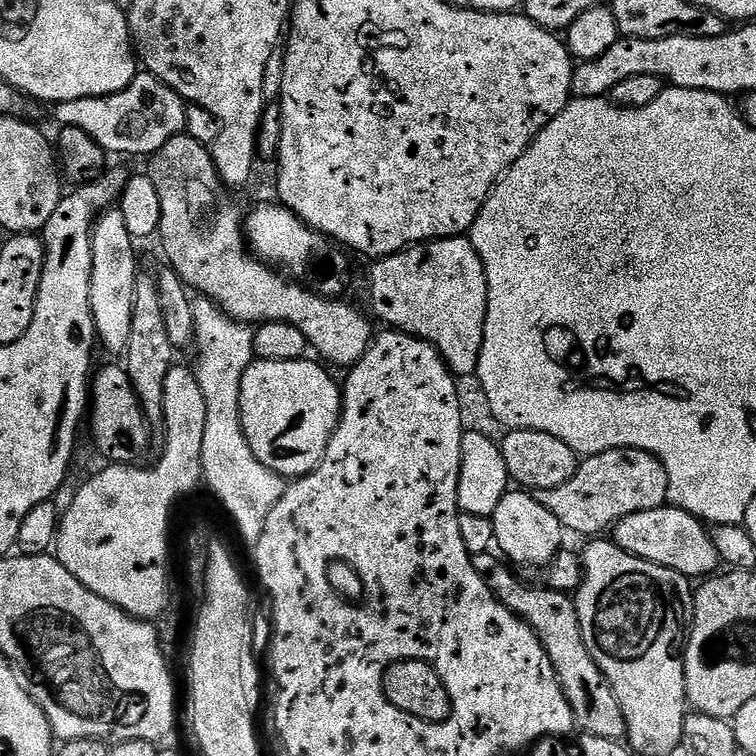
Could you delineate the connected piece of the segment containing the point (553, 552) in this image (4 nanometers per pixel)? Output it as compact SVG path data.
M524 490L505 492L502 502L498 502L498 510L492 515L492 525L496 535L495 547L501 548L510 559L524 568L547 569L552 559L562 551L560 544L566 537L565 528L536 500L535 495Z

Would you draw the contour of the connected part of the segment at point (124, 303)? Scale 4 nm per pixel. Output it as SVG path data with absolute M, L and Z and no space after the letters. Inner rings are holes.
M105 209L92 227L90 304L101 347L119 358L127 353L132 334L136 281L140 274L134 247L136 242L126 228L120 209Z

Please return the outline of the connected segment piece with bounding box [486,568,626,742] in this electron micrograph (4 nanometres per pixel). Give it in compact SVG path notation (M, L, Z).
M502 568L490 569L486 572L486 579L490 590L499 598L500 603L505 604L515 616L525 620L542 642L572 707L576 719L575 727L581 728L581 733L589 736L623 741L626 729L622 706L614 690L608 685L602 670L594 662L590 650L586 650L586 642L582 638L582 626L578 622L575 599L569 593L556 592L547 586L523 588L518 581L508 580L508 574Z

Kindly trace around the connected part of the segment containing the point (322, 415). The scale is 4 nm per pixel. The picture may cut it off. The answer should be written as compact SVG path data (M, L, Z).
M253 359L242 374L240 421L250 450L254 450L254 458L262 466L285 478L309 476L322 462L340 424L341 385L338 380L336 384L323 363L311 359L286 362Z

